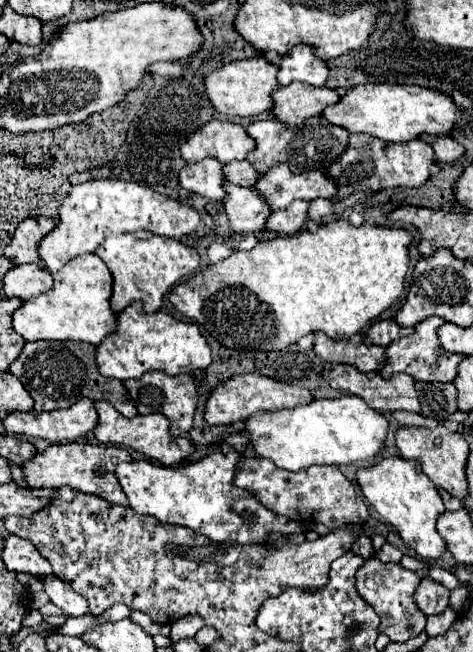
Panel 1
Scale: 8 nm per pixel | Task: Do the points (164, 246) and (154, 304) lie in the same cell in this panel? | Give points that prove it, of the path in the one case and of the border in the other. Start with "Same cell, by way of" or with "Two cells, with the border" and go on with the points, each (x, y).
Same cell, by way of (153, 289)

